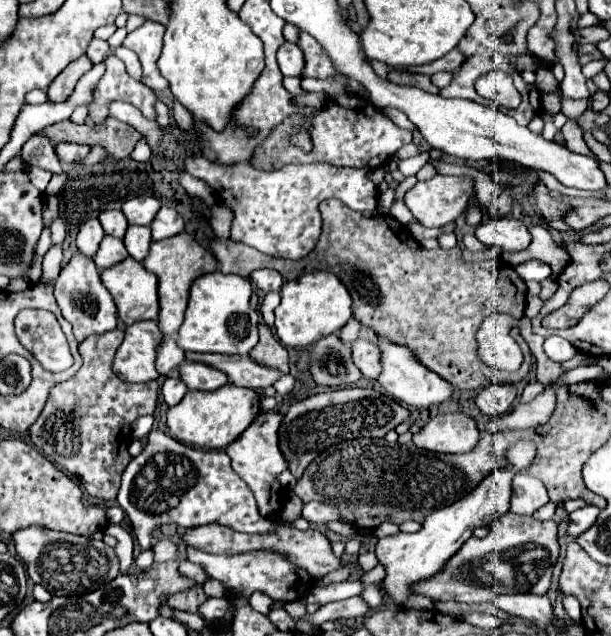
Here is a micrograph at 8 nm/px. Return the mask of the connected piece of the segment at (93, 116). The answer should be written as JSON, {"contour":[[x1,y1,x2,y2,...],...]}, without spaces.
{"contour":[[110,54,104,64,106,72,94,88,94,102,88,106,88,118,94,124,100,124,100,120,106,120,108,116,108,104,122,100,134,104,148,120,156,120,156,94,140,80,134,80,118,56]]}

